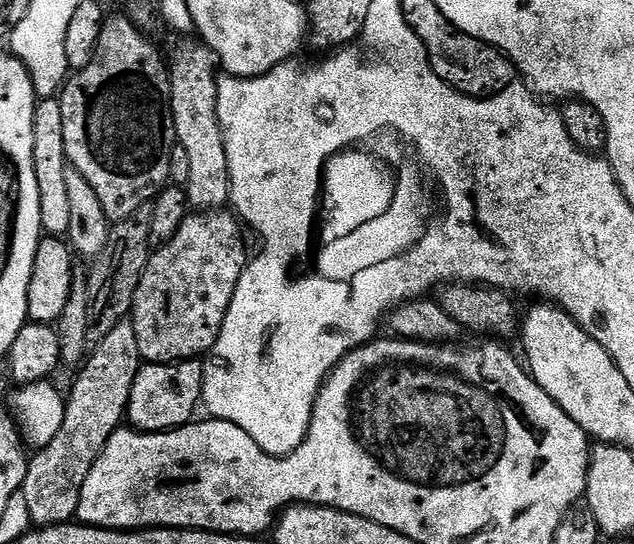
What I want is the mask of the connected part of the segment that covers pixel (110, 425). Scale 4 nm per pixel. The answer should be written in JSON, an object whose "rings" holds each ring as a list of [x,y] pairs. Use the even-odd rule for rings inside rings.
{"rings":[[[130,321],[118,323],[111,332],[94,344],[85,362],[78,368],[79,376],[66,396],[65,421],[44,451],[30,456],[21,494],[29,505],[29,517],[36,528],[56,527],[70,523],[78,516],[81,485],[89,477],[89,469],[101,457],[109,437],[124,422],[129,393],[137,377],[141,360],[137,349],[137,333]]]}

